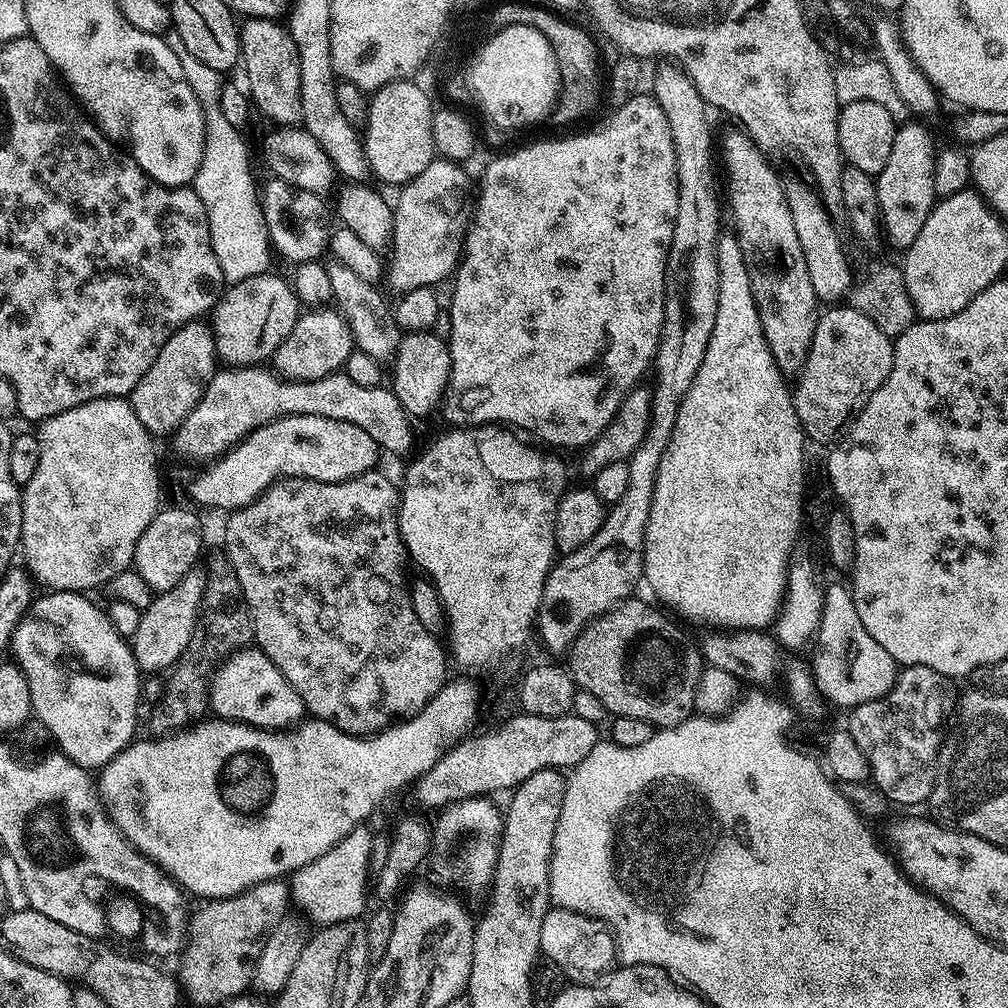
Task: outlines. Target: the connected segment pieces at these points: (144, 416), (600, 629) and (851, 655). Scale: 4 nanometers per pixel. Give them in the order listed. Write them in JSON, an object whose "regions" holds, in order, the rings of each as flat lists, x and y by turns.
{"regions":[[[200,320,183,324,160,347,158,358,154,358,150,370,142,374,138,386,134,386,130,394,130,403,134,414,138,414,138,422,142,422,142,426,146,426,146,430,153,434,175,433,181,422,190,414,190,410,194,410,200,395,217,371,216,344,213,342,209,325]],[[629,598,617,604,584,627,567,653,566,664,577,688,590,690,590,694,601,700,605,713,645,720,657,729,673,728,693,715,695,688,702,671,702,652,684,637,675,619,667,620,659,607,651,608,646,601,636,599]],[[847,583,825,587,823,594,824,609,822,610,820,627,816,629,814,637,816,649,812,652,812,664,810,663,810,671,820,694,827,701,830,699,836,704,841,704,844,710,851,710,862,702,874,702,878,698,882,698,896,681,898,671,896,659,890,654,886,654,886,650,882,650,882,646,878,646,878,642,874,642,874,638,870,638,870,634,866,634,866,626,862,626,862,622,858,618,852,590]]]}

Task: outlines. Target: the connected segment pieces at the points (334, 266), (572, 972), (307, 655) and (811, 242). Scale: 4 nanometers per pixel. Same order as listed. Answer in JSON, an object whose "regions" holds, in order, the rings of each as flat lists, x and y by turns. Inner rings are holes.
{"regions":[[[332,262,327,265,327,269,330,274,332,300,340,315,350,326,353,345,359,351,370,354,370,358,381,362,391,361,400,345,402,329,396,325,393,309,384,301,383,294,378,290,379,287,358,278,358,274,354,274,354,270,350,270,350,266,345,264]],[[549,909,543,918,540,935,541,955,562,967,565,979,572,984,601,983,615,967,616,943,607,925,589,916,564,909]],[[380,470,364,472,353,480,338,482,322,482,302,476,281,478,269,485,256,500,227,513,228,521,224,524,224,548,234,574,240,583,240,592,248,604,250,627,254,633,255,647,278,666,278,670,294,686,298,698,302,698,305,709,315,719,333,724,351,736,367,738,399,721,401,718,413,716,420,712,438,694,438,690,446,682,449,675,448,664,444,661,444,652,435,635,418,622,418,614,414,614,410,595,410,557,404,548,404,539,400,536,400,494,401,489]],[[792,180,787,181,787,183,784,184,784,197,786,198,786,206,790,206,790,218,794,218,794,230,798,234,798,243,802,246,802,258,806,258,806,270,810,270,810,282,812,285,814,285,814,294,816,295,817,301,824,302,824,300,832,300,828,302,836,302,839,300,836,300,839,298,847,297,848,290,852,286,852,282,854,279,854,273,851,272,850,269,848,269,848,256,846,253,844,253,844,244,842,241,840,241,840,232,838,229,836,229,836,224,834,221,833,213,828,211,827,205,824,204,823,200,821,199,821,196,819,194,819,191,811,183,809,185,804,180]]]}

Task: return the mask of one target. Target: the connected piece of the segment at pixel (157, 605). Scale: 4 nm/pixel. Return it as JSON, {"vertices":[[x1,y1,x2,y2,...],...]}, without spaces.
{"vertices":[[193,570,170,590,153,595,148,608,140,613,138,630,130,637,130,647,141,673,160,672,171,669,188,648,190,638,197,631,198,617,204,602,204,579]]}

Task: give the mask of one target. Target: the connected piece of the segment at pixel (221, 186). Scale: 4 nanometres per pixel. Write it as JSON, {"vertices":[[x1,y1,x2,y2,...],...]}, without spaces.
{"vertices":[[175,30,169,31,166,39,178,62,182,62,182,74,186,74,186,82,190,82,190,90,194,90,194,98,198,98,204,111,204,149,194,187,198,198,202,198,202,206,206,206,210,242,214,246,214,254,218,254,218,266,222,266,222,274,229,285,261,276,273,267,274,254,270,249,258,184,256,188,252,168,248,165,248,144,240,137,243,136,241,129,230,126,220,109,225,77,218,70,206,66,206,62,198,62,198,58,186,50,182,38,178,38]]}

